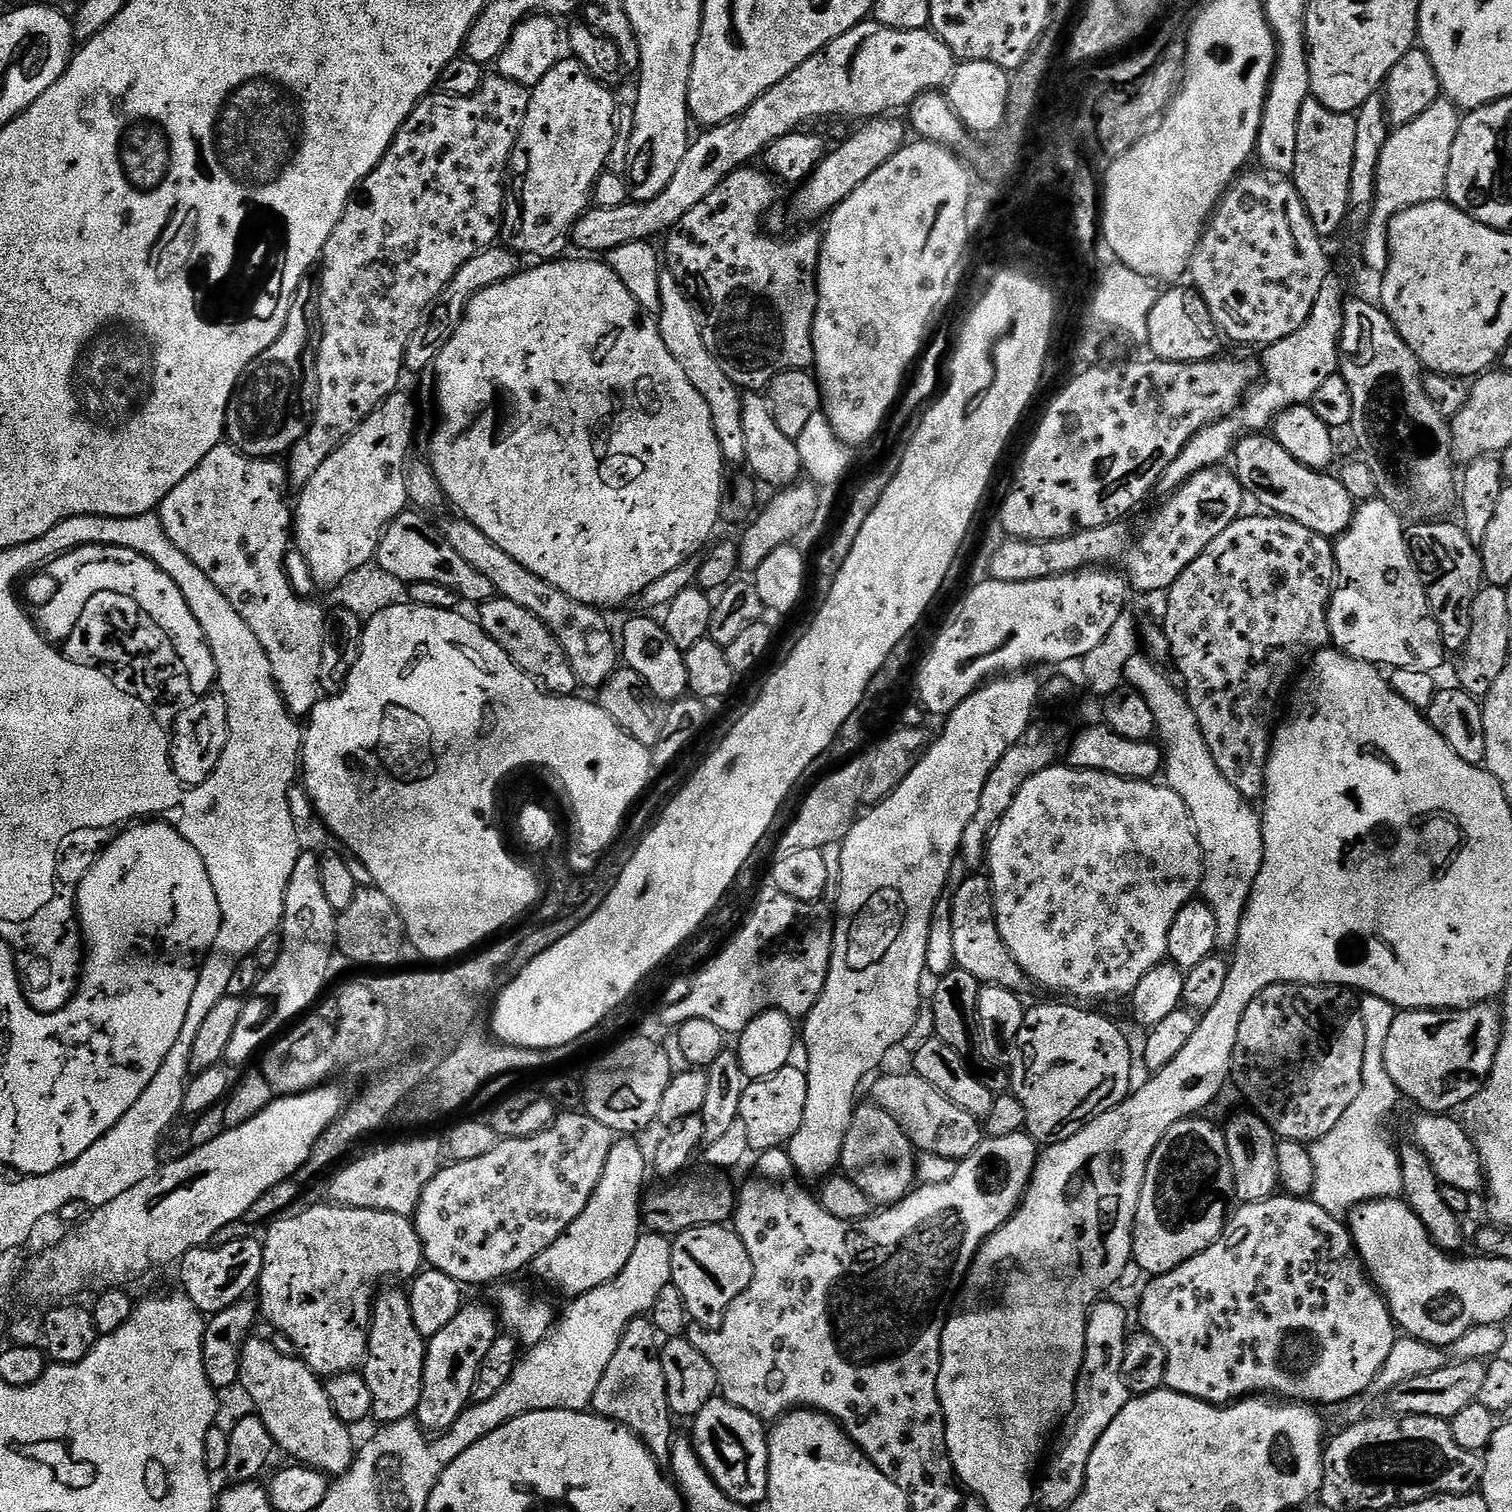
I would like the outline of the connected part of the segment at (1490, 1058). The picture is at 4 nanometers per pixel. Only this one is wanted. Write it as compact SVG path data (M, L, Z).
M1491 1003L1475 1004L1472 1008L1458 1008L1447 1012L1431 1010L1400 1010L1391 1023L1387 1035L1384 1061L1387 1073L1394 1080L1399 1095L1409 1096L1414 1103L1428 1114L1448 1114L1456 1108L1463 1109L1470 1098L1480 1093L1485 1080L1492 1072L1494 1058L1498 1054L1500 1035L1504 1029L1502 1012Z

